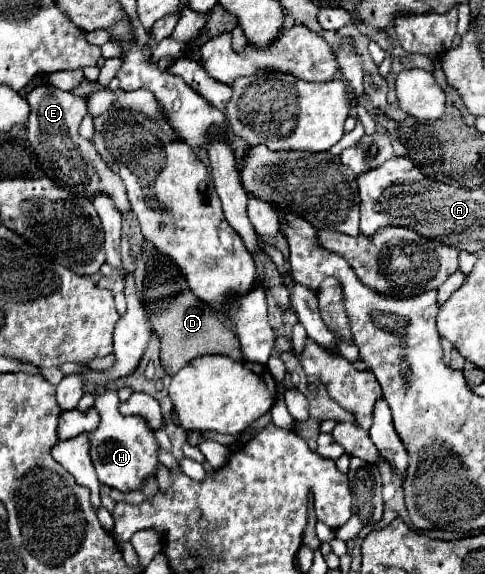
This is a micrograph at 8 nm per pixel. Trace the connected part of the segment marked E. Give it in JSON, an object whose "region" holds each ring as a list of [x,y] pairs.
{"region":[[[51,85],[35,87],[27,93],[27,101],[31,105],[31,115],[27,121],[27,139],[31,147],[35,149],[35,155],[39,159],[41,169],[49,175],[49,179],[55,181],[55,185],[65,187],[73,195],[91,197],[95,193],[107,193],[113,197],[115,207],[119,211],[129,209],[129,201],[125,195],[123,181],[107,161],[95,151],[95,145],[79,135],[81,119],[87,115],[87,105],[81,97],[75,97],[73,93],[59,91]]]}

